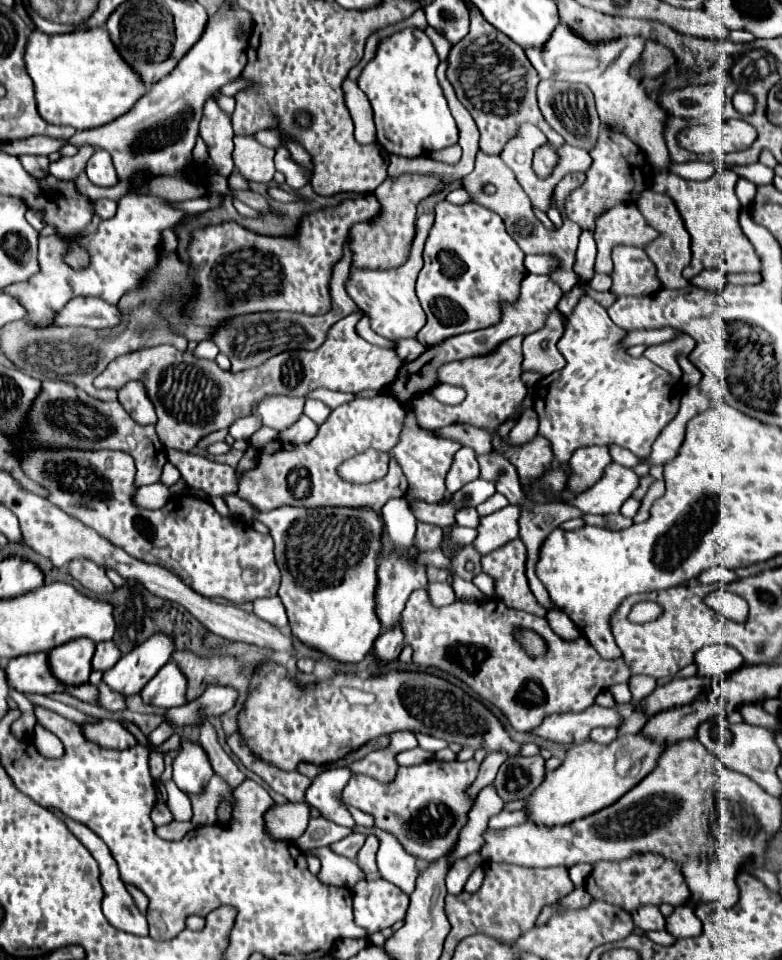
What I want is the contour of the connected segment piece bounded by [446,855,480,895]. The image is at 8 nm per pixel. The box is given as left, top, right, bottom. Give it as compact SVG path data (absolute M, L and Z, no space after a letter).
M468 855L468 857L464 857L464 859L458 859L458 861L450 867L450 871L448 871L448 875L446 875L448 893L452 893L452 895L462 893L464 883L468 881L470 873L472 873L478 865L480 865L480 857L478 857L478 855Z

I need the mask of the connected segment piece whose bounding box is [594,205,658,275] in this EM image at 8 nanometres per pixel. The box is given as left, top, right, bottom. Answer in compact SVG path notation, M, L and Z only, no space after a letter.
M617 205L597 222L595 272L612 273L610 253L617 245L644 247L658 237L658 232L642 217L636 205Z

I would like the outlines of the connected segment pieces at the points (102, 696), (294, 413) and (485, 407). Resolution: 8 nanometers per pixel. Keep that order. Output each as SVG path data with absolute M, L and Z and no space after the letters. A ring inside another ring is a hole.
M98 683L98 707L106 709L106 711L124 711L126 709L126 697L112 691L106 683Z
M286 395L264 397L256 411L266 427L272 427L276 431L284 431L302 415L302 399L300 397L286 397Z
M516 335L508 341L504 341L502 345L498 345L496 351L492 351L490 355L470 357L464 361L454 361L454 363L442 365L438 369L440 381L450 383L450 385L462 385L462 389L466 389L468 395L456 407L446 407L444 403L440 403L438 399L434 399L430 395L416 397L418 423L424 425L426 429L442 429L452 423L470 423L470 425L486 427L492 433L496 433L496 427L502 425L504 421L508 421L514 415L514 411L518 409L518 405L522 403L522 399L526 397L526 387L524 387L524 381L520 379L520 375L522 375L520 345L522 345L522 337Z

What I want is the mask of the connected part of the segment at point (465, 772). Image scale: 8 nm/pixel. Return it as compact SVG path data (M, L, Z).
M428 761L414 767L400 767L394 783L380 783L366 775L354 775L342 791L344 803L374 815L376 827L390 831L398 837L402 847L422 859L436 861L456 845L458 833L468 821L468 813L474 807L474 799L466 793L476 781L480 763L472 761Z

